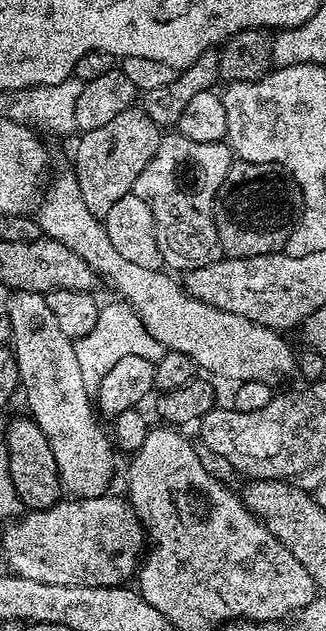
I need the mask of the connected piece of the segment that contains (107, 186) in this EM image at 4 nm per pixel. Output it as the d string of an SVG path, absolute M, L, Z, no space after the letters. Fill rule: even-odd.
M134 105L123 109L108 125L100 129L91 129L80 136L77 152L73 155L72 174L83 193L87 209L98 217L103 217L119 201L119 197L130 194L135 185L135 177L147 169L147 161L155 157L163 138L162 128L147 117L144 106Z

